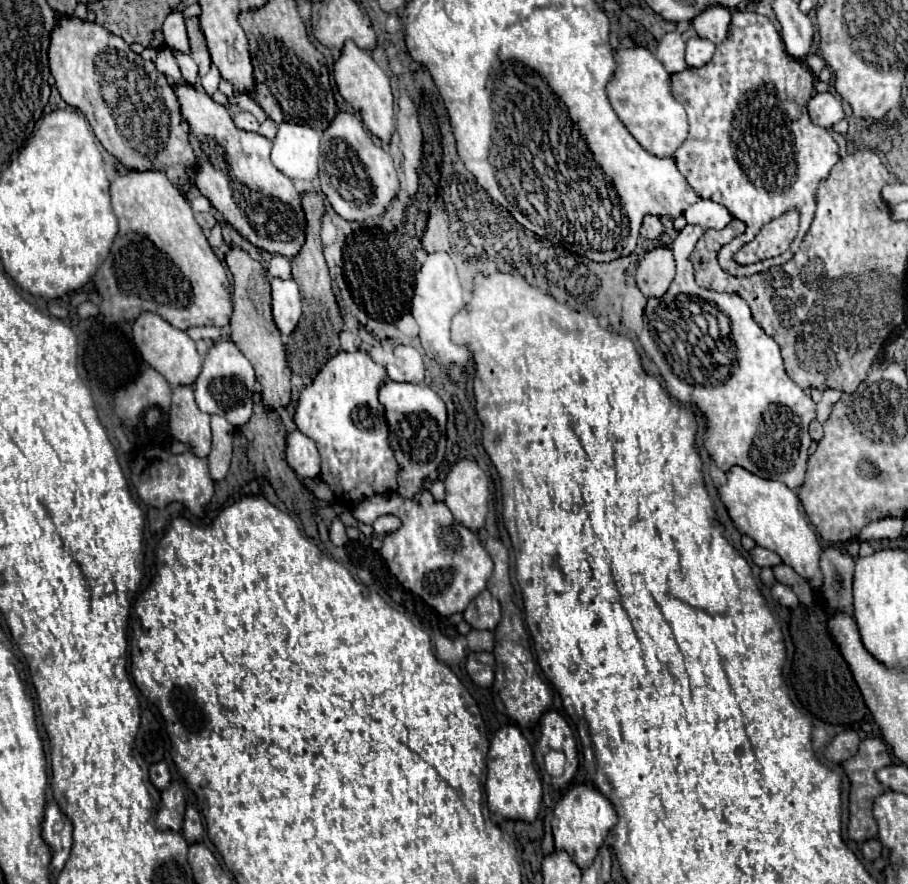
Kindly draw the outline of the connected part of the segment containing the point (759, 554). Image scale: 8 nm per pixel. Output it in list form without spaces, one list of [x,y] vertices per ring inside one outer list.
[[[755,546],[753,550],[751,550],[751,558],[753,558],[753,562],[757,564],[757,566],[761,566],[761,568],[765,568],[765,566],[777,566],[779,562],[781,562],[781,558],[777,558],[777,554],[773,554],[771,550],[767,550],[767,548],[761,548],[761,546]]]

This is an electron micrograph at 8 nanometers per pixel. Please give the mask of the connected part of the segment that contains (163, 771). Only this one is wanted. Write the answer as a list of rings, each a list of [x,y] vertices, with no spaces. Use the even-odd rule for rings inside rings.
[[[157,762],[149,768],[149,774],[151,774],[151,782],[155,784],[157,790],[165,790],[169,786],[169,770],[167,770],[167,764],[165,762]]]

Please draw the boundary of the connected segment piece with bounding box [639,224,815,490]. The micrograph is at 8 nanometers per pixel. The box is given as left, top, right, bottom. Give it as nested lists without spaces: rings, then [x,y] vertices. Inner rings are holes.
[[[687,224],[679,232],[679,236],[673,240],[671,248],[675,252],[677,276],[675,276],[675,280],[671,282],[669,290],[663,296],[647,298],[647,306],[645,306],[645,314],[643,314],[645,322],[643,322],[643,332],[639,336],[639,342],[641,342],[643,350],[645,350],[645,354],[659,366],[659,374],[663,376],[669,394],[675,400],[683,402],[683,404],[689,398],[689,402],[693,406],[697,406],[697,410],[703,414],[703,418],[705,418],[703,442],[705,442],[707,452],[711,454],[711,458],[715,460],[715,464],[721,470],[727,472],[731,466],[739,464],[739,466],[743,466],[749,472],[755,472],[755,474],[763,476],[763,478],[781,480],[791,490],[797,490],[801,486],[803,478],[805,478],[807,448],[813,442],[809,432],[807,432],[807,426],[815,418],[815,402],[795,382],[791,382],[791,378],[787,376],[787,372],[783,368],[783,358],[779,354],[779,346],[751,318],[751,310],[749,310],[747,302],[741,296],[737,296],[737,294],[719,294],[719,292],[713,292],[713,290],[699,288],[695,284],[693,266],[691,266],[689,254],[695,248],[695,244],[697,244],[697,240],[701,238],[703,232],[705,232],[705,228]],[[697,298],[705,300],[705,302],[713,302],[721,312],[725,312],[729,316],[729,320],[731,320],[731,338],[733,338],[733,344],[735,344],[735,354],[733,356],[731,354],[725,356],[723,348],[717,348],[713,338],[703,336],[701,328],[693,322],[691,308],[697,302]],[[721,362],[723,362],[723,366],[729,364],[727,366],[729,374],[727,374],[725,380],[723,380],[723,366],[721,366]],[[771,404],[779,404],[779,418],[763,418],[765,410]]]

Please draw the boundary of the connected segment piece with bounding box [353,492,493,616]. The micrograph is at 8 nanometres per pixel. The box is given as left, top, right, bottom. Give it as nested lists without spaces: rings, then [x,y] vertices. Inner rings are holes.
[[[397,492],[379,494],[359,502],[353,516],[363,524],[373,524],[381,514],[397,514],[403,526],[397,532],[383,536],[381,556],[385,558],[391,574],[415,596],[423,598],[441,616],[463,612],[467,604],[485,590],[493,572],[493,560],[481,546],[475,532],[455,522],[453,514],[443,502],[413,502],[401,498]]]

